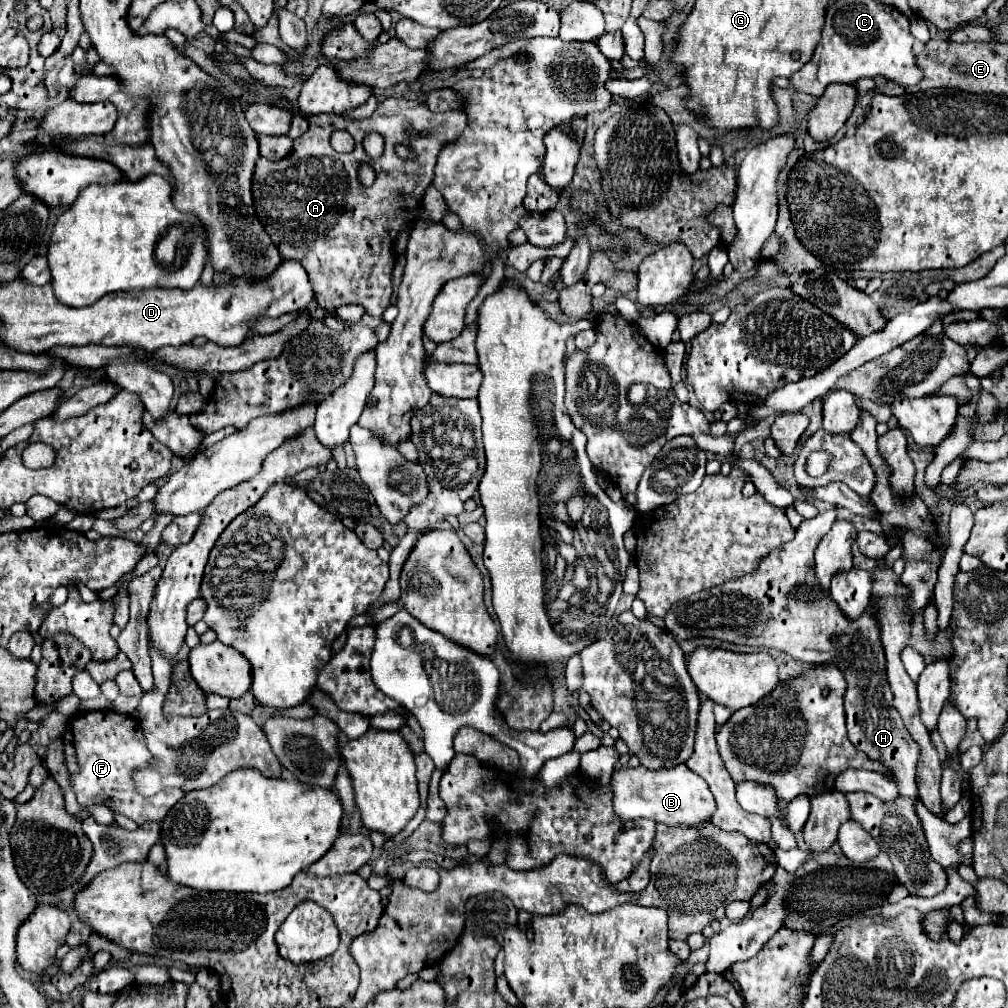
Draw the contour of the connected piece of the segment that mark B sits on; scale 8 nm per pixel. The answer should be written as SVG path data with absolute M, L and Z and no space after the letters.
M685 764L683 766L673 766L671 770L647 770L643 766L629 768L629 772L615 772L611 778L611 790L613 790L613 808L615 814L621 820L637 820L637 818L647 818L655 820L661 824L667 824L671 828L697 828L701 824L711 822L711 814L715 812L715 798L707 786L707 782L693 774Z

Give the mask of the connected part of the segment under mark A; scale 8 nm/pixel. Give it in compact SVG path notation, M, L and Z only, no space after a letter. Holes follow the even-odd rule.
M385 98L373 116L365 120L347 120L343 116L335 114L315 114L309 118L309 130L293 140L293 152L279 160L267 160L259 158L253 174L253 200L257 206L257 214L261 224L265 226L271 240L279 246L279 252L287 260L299 262L315 288L315 300L317 304L333 314L337 308L345 304L359 304L365 308L365 314L373 318L383 318L383 312L391 304L391 272L395 266L393 246L399 238L399 232L403 226L411 226L421 216L421 202L427 192L427 188L433 184L433 168L439 156L439 150L447 142L455 142L459 134L463 134L467 126L467 114L463 110L449 110L445 114L431 112L423 102L413 102L405 98ZM335 128L347 128L351 136L355 138L355 150L351 154L339 154L331 148L329 136ZM433 128L437 130L435 136L421 136L421 130ZM367 132L379 132L385 138L385 152L379 160L371 160L361 140ZM395 144L407 144L417 152L415 162L403 162L395 156ZM369 164L373 166L377 178L371 186L363 186L359 180L359 166Z

